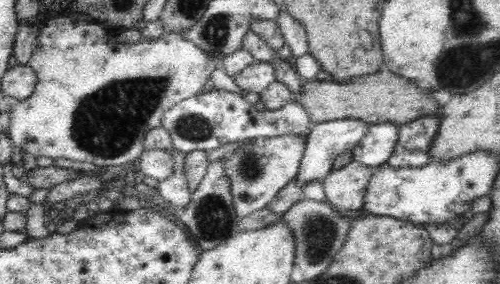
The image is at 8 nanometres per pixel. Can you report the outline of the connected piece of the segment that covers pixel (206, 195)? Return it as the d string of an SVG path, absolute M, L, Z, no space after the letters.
M223 159L209 165L207 175L203 177L197 191L191 195L191 201L181 211L179 221L187 227L187 233L191 235L191 243L197 245L197 251L201 251L201 255L207 251L213 251L215 247L221 247L227 239L241 233L239 225L237 225L237 221L239 221L237 211L235 211L233 199L229 195L229 183L223 175Z

